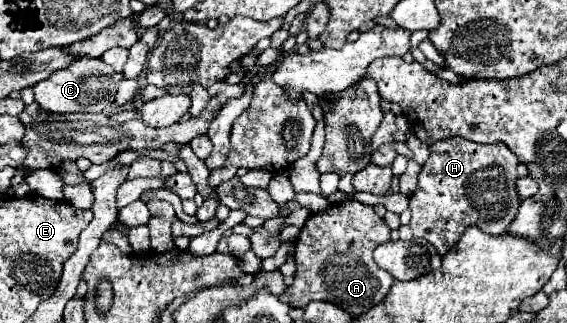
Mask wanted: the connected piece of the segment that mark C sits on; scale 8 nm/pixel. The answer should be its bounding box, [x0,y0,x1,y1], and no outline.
[33,58,123,114]

